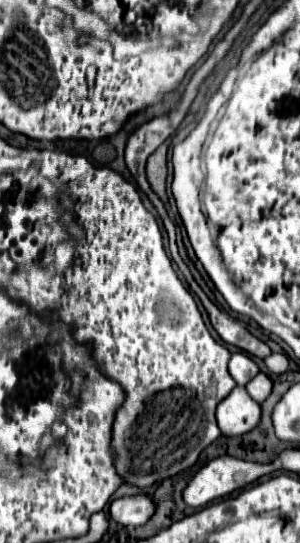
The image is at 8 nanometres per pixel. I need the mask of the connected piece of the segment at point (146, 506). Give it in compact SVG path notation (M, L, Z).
M144 493L116 499L110 505L110 517L118 525L144 525L154 515L154 511L154 501Z

